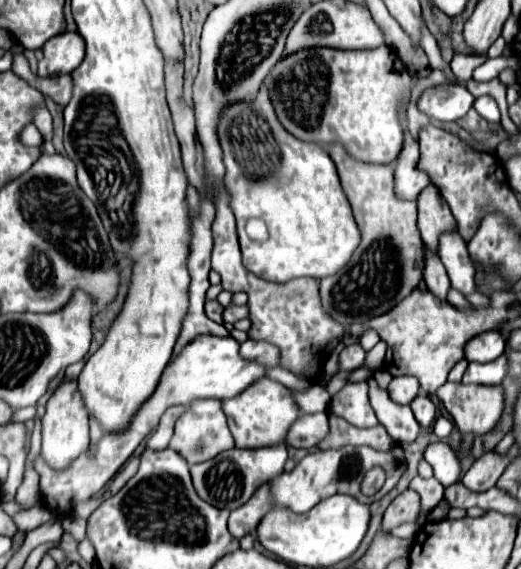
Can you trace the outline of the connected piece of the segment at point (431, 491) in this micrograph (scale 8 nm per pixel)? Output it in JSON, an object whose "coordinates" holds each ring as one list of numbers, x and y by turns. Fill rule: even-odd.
{"coordinates":[[416,475,410,483,410,489,414,489,418,495,420,495,420,517,418,517,418,523,424,525,426,519,428,519,428,513,444,499,444,487,434,479,422,479,420,475]]}

